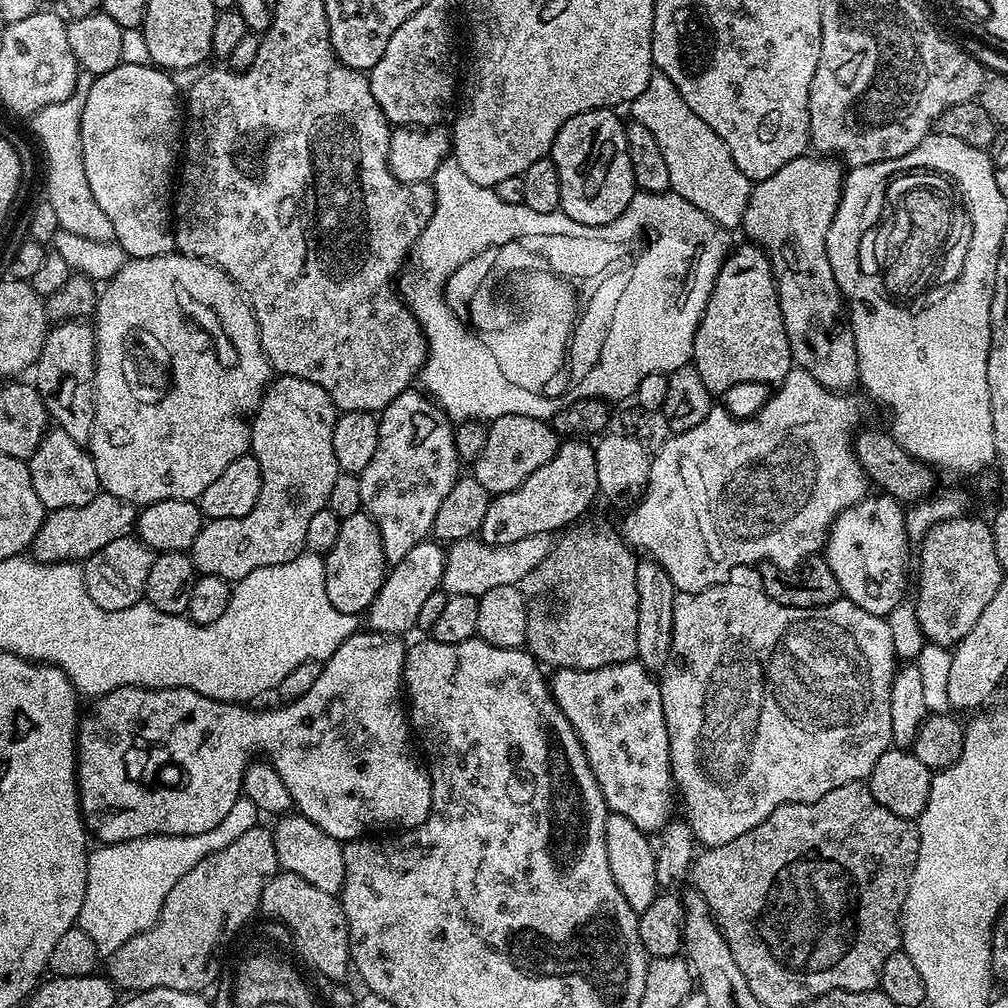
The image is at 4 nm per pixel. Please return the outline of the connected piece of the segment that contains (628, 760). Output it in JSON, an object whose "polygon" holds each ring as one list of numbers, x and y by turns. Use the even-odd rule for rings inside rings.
{"polygon":[[636,660,602,666,598,670,558,668,551,675,552,697,566,714,570,726,580,739,580,745,584,747,588,765,602,790,605,804,612,812,630,818,630,822,634,822,634,826,643,832,659,833,673,815,672,796,674,800,670,742,662,710,660,680]]}

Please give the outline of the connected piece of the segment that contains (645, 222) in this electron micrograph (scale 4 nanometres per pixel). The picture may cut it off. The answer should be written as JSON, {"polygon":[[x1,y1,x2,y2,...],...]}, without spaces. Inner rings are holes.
{"polygon":[[449,158,442,162,442,166,438,166,438,170,432,176,430,181,430,187,432,192,436,196,436,205,434,206,434,214,428,220,428,225,422,230,422,234,416,239,416,243,410,253,410,263,407,265,406,271,399,277,398,280,398,292,401,297,406,298,406,303,411,308,414,315,416,315,416,321,420,323,420,328,424,331,424,337,428,340,428,356,424,359,424,367,421,368,418,377,419,383,422,385,423,391,427,395,431,396,437,404,440,405,440,409,445,412,449,420,453,422,491,422,502,418,506,414,522,414,523,416,529,416,530,418,538,418,539,420,548,420,558,410,568,407,569,404,577,404,579,400,606,400,609,402,615,402,615,400,624,400,627,398,635,397,638,390,638,382,642,382,642,378,646,378,646,374,651,372,663,372,665,374,685,367,691,361,692,347,694,346,694,334,698,330,700,325,700,319,702,314,706,310,706,302,710,298,710,294,714,290,714,282,718,278,718,270,722,270,724,260,730,254,730,243,728,244,728,236,730,236,729,229,718,226,710,219,706,214,702,214,702,210,698,210,698,206,690,206,690,202,686,202,686,198,682,198,677,192,671,190,667,192,641,192,637,191,635,198,630,202,630,206,626,206,626,210,622,210,622,214,618,218,614,218,614,222,609,224,603,224,602,226,586,226,585,224,579,224,574,222,574,218,570,218,565,212,555,211,550,214,538,214,538,210,530,210,525,204,519,204,518,206,510,206,510,202,502,202,498,198,495,188,483,188,478,186,474,182,470,182,470,178,466,178,466,174,462,174,462,166,456,164,455,159],[590,324,600,324,600,326,608,326,608,342,606,342,606,348,604,346,598,346,598,348,586,348,582,346,582,350,578,348,578,358,586,358,588,360,588,370,582,378,578,380,572,380,568,382,568,392,566,392,566,398,558,400,558,404,552,404,552,400,546,402,546,398,540,398,540,396,534,396,534,394,528,394,524,388,522,388,522,382,526,384,530,380,530,374,532,372,538,372,538,370,548,370,550,376,558,374,564,374,562,372,562,354,556,352,560,350,562,346,566,346,566,338,568,338,568,328,576,326,576,328,582,328,582,332,586,328,590,328]]}

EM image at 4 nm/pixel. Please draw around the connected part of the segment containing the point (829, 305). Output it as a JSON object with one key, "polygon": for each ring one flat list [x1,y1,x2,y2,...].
{"polygon":[[805,154,786,162,778,174,755,181,742,232,751,243,764,249,772,263,795,367,809,372,830,391,847,393,857,387,860,379,858,354,846,301,826,254,826,234,834,222,844,186,839,167,835,159]]}

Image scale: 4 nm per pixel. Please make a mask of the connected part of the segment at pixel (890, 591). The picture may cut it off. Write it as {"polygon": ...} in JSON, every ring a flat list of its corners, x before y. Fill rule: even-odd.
{"polygon":[[869,494,832,523,822,558,834,570,843,599,886,618,905,603,904,587,910,584,908,543,908,521,901,501,887,494]]}

